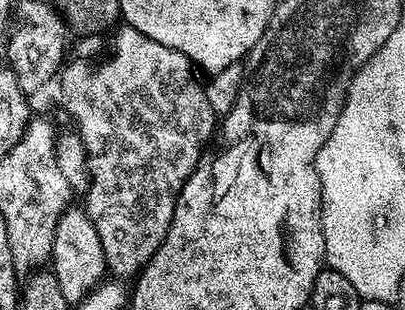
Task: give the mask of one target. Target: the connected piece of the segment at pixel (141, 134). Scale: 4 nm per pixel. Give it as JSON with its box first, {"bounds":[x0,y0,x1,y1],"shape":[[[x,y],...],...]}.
{"bounds":[60,25,216,280],"shape":[[[123,25],[121,29],[122,31],[114,38],[114,51],[111,52],[110,58],[104,59],[99,66],[93,66],[90,62],[74,62],[71,66],[69,63],[60,74],[62,102],[66,105],[71,120],[78,125],[75,126],[76,132],[82,138],[82,143],[86,149],[86,163],[90,169],[90,187],[86,189],[84,195],[84,201],[86,201],[84,209],[96,228],[96,236],[100,236],[100,248],[104,248],[106,269],[118,280],[130,277],[133,279],[142,273],[142,269],[146,267],[148,260],[152,260],[152,256],[160,248],[160,244],[172,224],[174,205],[178,199],[178,194],[184,188],[187,180],[190,179],[192,171],[198,167],[198,162],[207,149],[206,141],[210,137],[211,141],[216,134],[216,113],[212,104],[209,103],[207,87],[194,75],[196,67],[190,58],[176,52],[176,48],[164,48],[164,44],[156,44],[156,40],[148,40],[148,36],[144,36],[144,32],[136,32],[136,28]]]}

